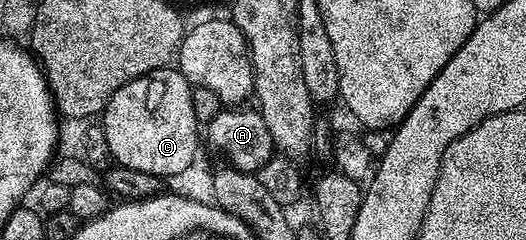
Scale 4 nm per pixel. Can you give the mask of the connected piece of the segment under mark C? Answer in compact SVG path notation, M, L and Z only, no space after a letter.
M177 68L146 73L112 95L100 117L110 156L117 164L159 179L178 177L194 161L200 145L200 122L192 111L191 84Z

